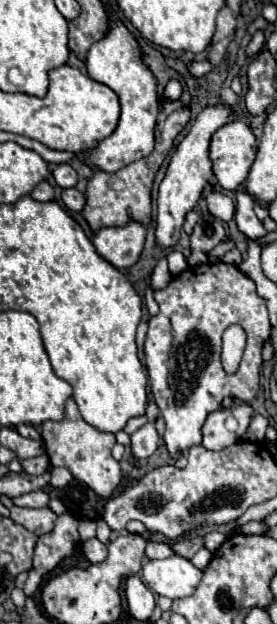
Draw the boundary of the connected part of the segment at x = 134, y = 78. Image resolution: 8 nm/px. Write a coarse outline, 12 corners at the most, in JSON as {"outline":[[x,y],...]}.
{"outline":[[111,19],[87,55],[89,77],[121,103],[115,131],[85,165],[115,173],[147,157],[157,81],[135,37]]}

